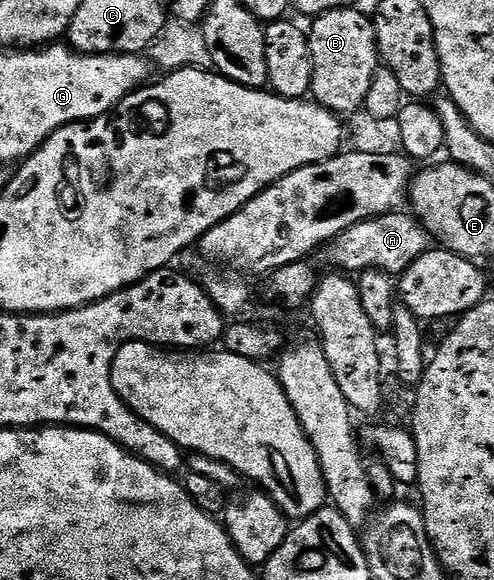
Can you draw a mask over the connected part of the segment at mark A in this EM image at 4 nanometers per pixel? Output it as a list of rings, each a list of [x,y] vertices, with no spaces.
[[[405,210],[384,212],[382,216],[375,216],[372,220],[364,220],[351,226],[328,245],[329,256],[338,264],[340,271],[345,274],[360,274],[371,268],[378,268],[381,272],[400,274],[409,267],[415,258],[430,251],[431,237],[420,220]]]

